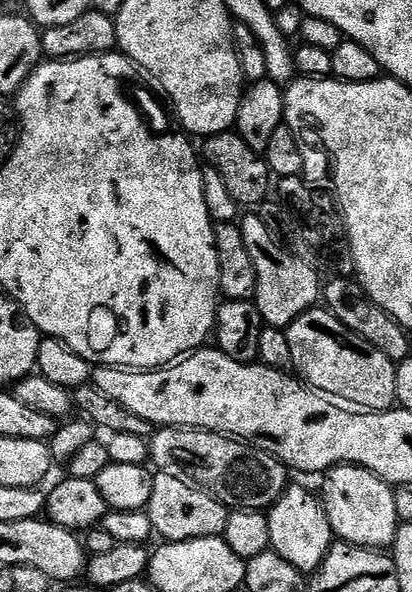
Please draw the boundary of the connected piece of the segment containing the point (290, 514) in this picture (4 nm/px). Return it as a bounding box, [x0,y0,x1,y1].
[267,483,335,574]

